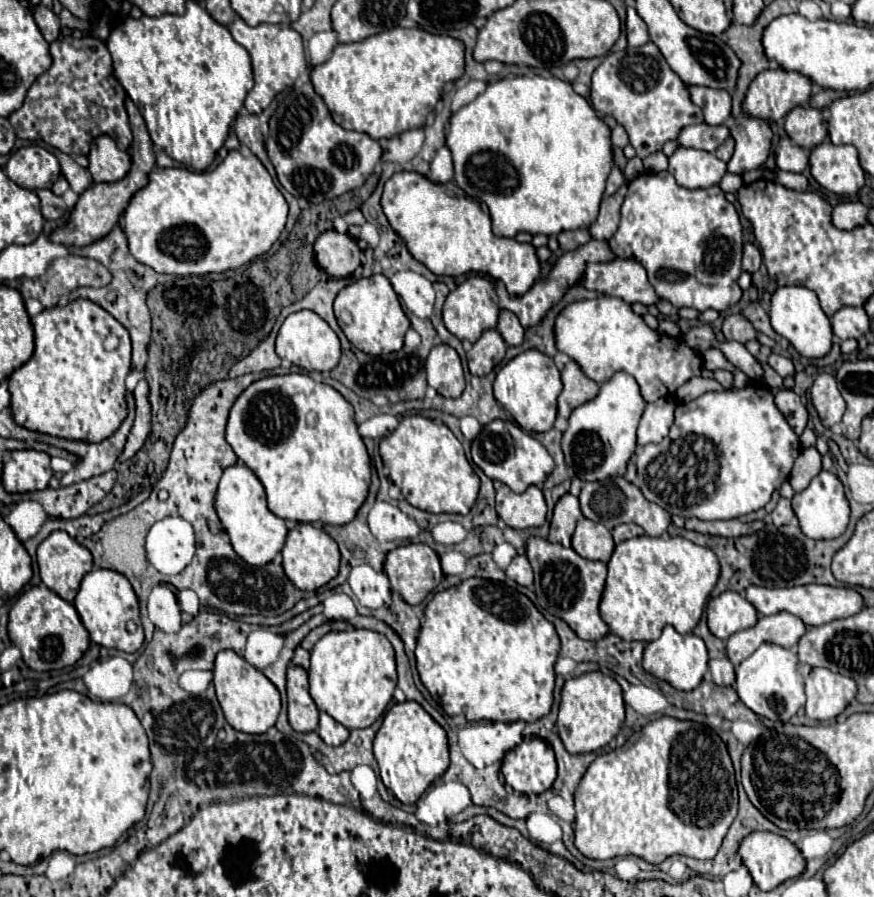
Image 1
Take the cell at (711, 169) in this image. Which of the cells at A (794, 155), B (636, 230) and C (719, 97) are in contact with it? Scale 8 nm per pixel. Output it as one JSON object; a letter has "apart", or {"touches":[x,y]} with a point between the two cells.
{"A":"apart","B":{"touches":[684,186]},"C":"apart"}

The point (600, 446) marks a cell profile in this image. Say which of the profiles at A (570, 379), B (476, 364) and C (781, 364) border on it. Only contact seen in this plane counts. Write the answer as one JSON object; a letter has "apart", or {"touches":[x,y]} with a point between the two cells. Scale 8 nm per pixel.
{"A":{"touches":[583,402]},"B":"apart","C":"apart"}

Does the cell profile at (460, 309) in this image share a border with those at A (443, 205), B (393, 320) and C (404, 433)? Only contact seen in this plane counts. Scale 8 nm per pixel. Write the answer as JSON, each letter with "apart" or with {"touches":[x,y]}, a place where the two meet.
{"A":{"touches":[478,273]},"B":"apart","C":"apart"}

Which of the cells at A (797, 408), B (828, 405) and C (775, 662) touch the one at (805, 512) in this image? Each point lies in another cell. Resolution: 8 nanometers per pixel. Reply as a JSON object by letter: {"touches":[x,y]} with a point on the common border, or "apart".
{"A":"apart","B":"apart","C":"apart"}

